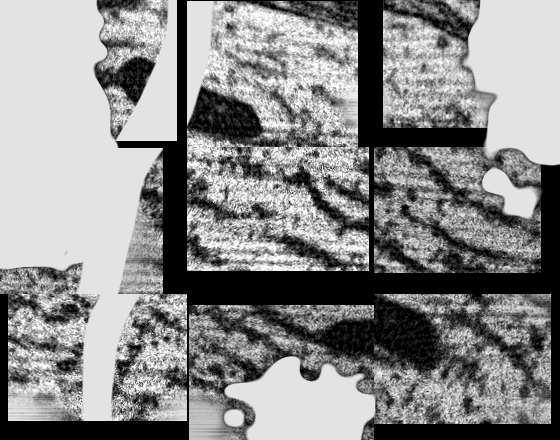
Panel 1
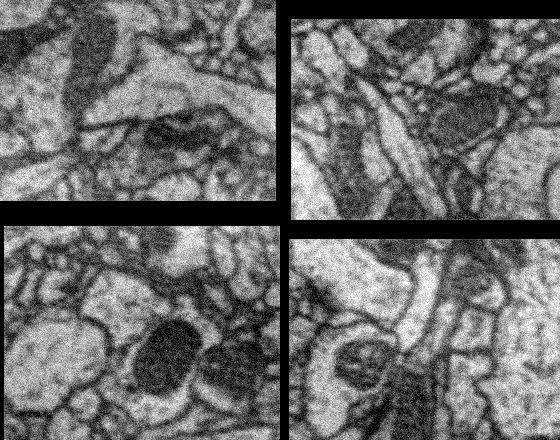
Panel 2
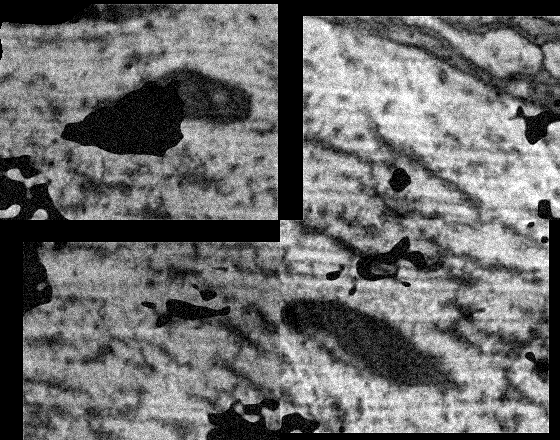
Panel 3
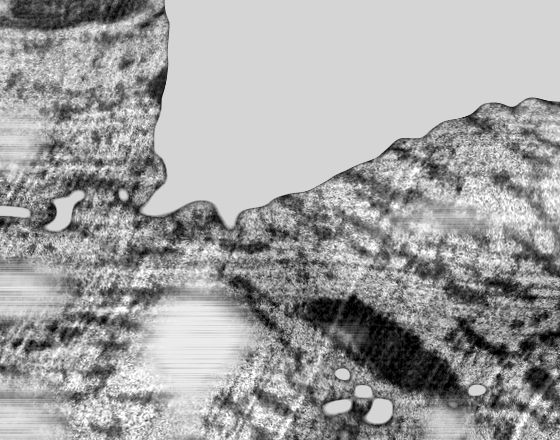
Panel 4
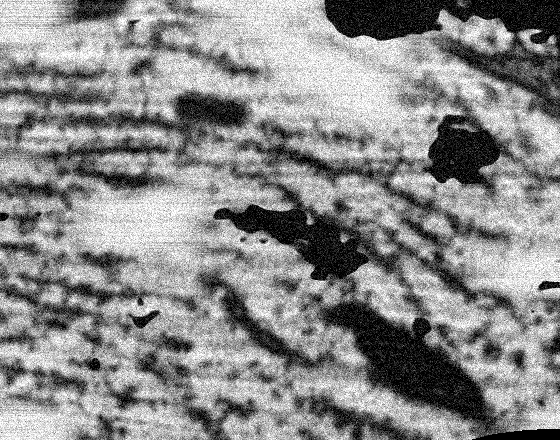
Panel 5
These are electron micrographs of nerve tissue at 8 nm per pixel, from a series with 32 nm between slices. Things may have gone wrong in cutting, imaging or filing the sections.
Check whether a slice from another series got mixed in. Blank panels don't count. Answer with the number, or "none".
2

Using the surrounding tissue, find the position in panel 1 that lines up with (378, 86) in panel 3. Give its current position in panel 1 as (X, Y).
(350, 76)

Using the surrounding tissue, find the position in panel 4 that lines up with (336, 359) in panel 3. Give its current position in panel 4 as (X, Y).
(352, 357)

